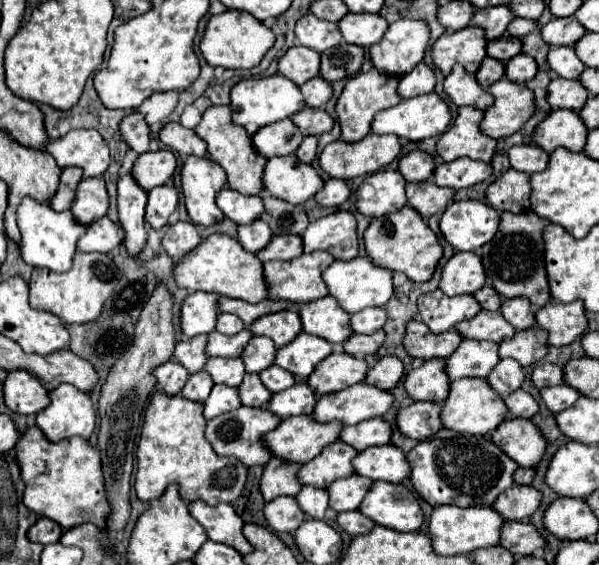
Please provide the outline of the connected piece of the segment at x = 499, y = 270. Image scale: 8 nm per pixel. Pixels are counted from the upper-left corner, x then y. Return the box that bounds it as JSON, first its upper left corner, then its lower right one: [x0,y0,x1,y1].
[481,211,553,309]

